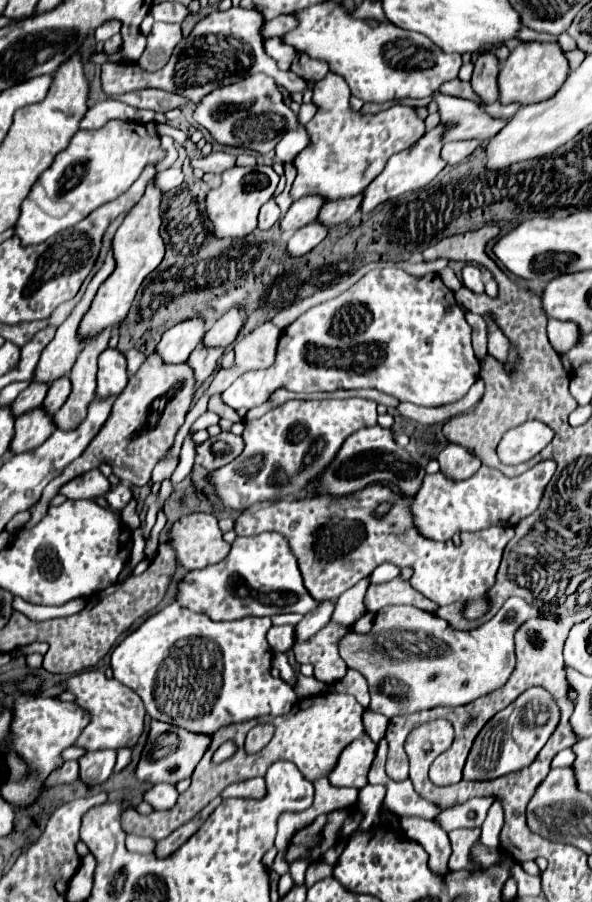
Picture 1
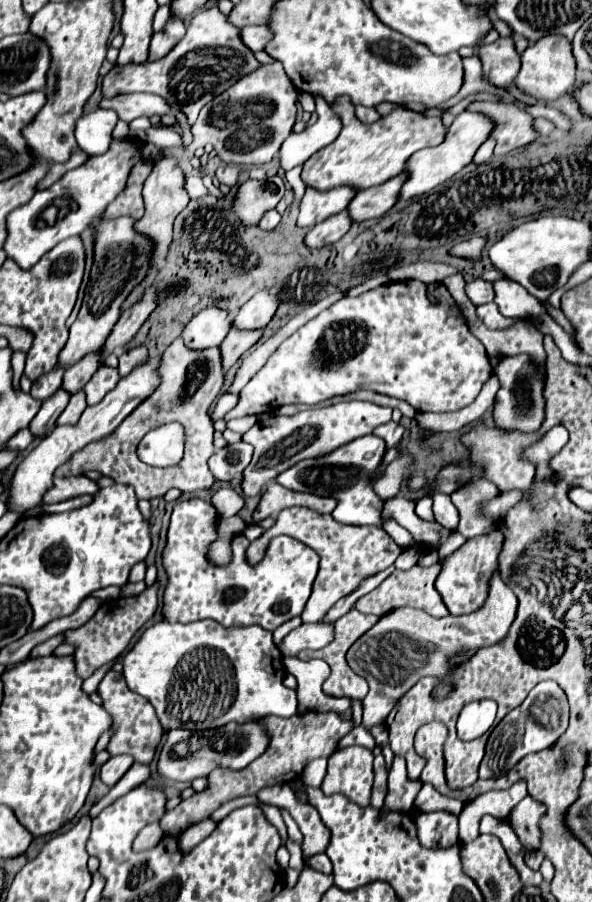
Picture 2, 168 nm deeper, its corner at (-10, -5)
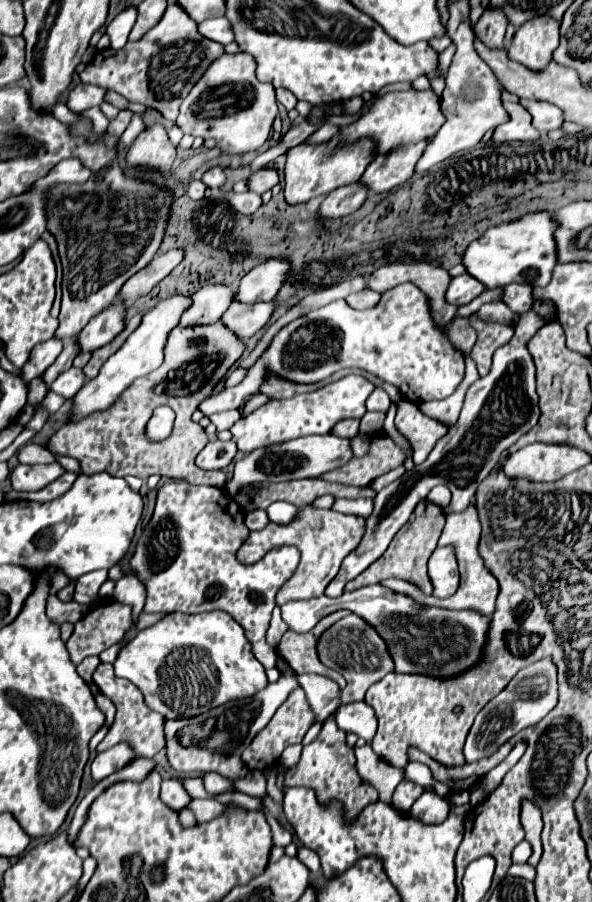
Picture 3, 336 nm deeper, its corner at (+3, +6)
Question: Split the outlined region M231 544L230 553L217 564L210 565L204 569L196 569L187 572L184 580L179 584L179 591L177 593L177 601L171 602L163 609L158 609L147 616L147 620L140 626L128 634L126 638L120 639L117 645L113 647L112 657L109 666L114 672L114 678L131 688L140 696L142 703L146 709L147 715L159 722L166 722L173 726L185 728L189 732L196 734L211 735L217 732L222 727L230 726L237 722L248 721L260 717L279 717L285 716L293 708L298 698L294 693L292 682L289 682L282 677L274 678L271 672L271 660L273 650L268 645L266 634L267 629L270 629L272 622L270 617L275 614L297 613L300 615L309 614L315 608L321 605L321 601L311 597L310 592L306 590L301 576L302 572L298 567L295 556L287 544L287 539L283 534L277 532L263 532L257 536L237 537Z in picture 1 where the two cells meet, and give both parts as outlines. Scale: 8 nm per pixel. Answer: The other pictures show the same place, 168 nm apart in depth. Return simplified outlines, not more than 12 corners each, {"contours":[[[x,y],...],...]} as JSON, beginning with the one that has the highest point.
{"contours":[[[283,534],[237,537],[187,572],[179,605],[215,621],[306,615]],[[177,601],[120,639],[113,679],[211,735],[285,716],[270,617]]]}

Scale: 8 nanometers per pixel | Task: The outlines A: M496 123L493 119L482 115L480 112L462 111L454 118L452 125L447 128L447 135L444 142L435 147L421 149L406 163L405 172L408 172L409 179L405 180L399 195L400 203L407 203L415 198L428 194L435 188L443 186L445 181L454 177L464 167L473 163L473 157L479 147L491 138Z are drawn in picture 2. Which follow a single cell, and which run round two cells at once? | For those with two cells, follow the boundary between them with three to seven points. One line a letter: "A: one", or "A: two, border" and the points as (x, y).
A: one

